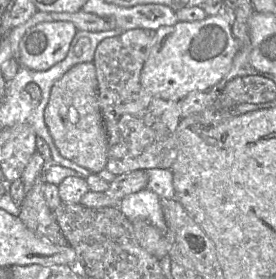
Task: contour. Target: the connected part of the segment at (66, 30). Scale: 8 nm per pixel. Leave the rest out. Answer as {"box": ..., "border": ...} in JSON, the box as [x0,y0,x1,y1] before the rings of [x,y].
{"box":[19,21,77,71],"border":[[[70,21],[41,22],[31,27],[20,41],[19,64],[45,71],[64,60],[77,28]]]}

